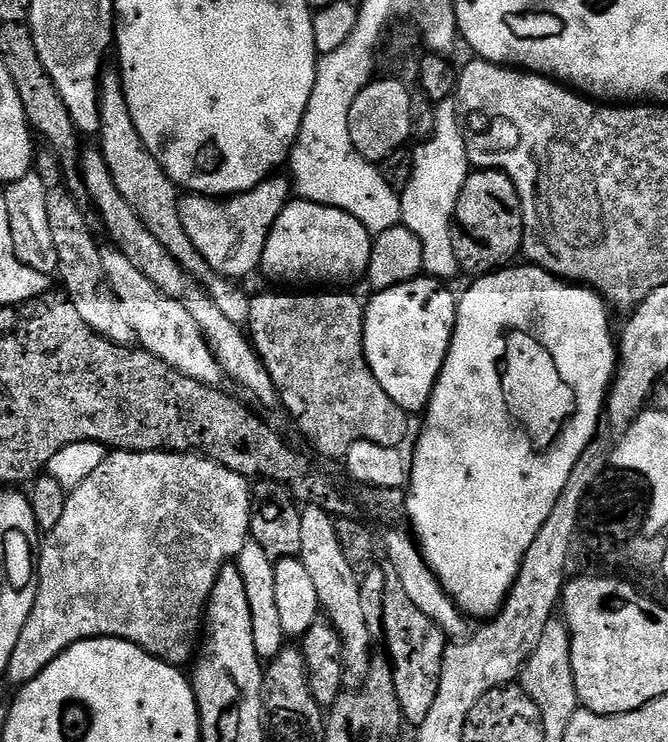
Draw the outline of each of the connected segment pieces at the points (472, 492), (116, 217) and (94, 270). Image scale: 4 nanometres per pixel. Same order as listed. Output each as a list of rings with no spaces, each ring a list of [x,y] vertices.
[[[524,262],[521,265],[521,268],[516,268],[517,266],[505,266],[497,271],[488,273],[487,276],[473,279],[471,281],[472,285],[465,290],[464,296],[462,292],[462,295],[459,297],[456,305],[456,329],[452,335],[452,345],[448,348],[446,362],[442,366],[440,376],[436,380],[432,396],[428,399],[426,415],[423,417],[423,419],[425,418],[424,429],[420,432],[420,441],[416,444],[416,453],[411,453],[410,456],[410,483],[406,488],[408,494],[408,524],[414,533],[415,539],[418,541],[418,547],[424,555],[425,562],[428,563],[428,568],[440,579],[440,584],[444,587],[446,594],[450,594],[450,598],[456,603],[457,608],[469,617],[484,616],[480,618],[491,618],[504,607],[504,601],[507,600],[508,592],[516,580],[516,575],[520,572],[524,556],[530,550],[530,542],[534,542],[538,530],[542,530],[542,522],[546,522],[546,518],[550,518],[550,510],[554,510],[554,502],[558,502],[558,496],[562,493],[564,487],[566,487],[566,482],[570,479],[571,471],[574,470],[574,464],[578,462],[578,458],[586,450],[587,444],[596,438],[596,428],[600,424],[600,417],[604,414],[605,400],[608,397],[609,387],[617,370],[618,344],[614,339],[614,332],[612,336],[612,324],[608,321],[610,308],[604,297],[599,292],[587,286],[581,286],[575,282],[565,282],[559,276],[551,276],[547,270],[537,268],[535,264]]]
[[[92,146],[92,148],[83,149],[80,157],[80,175],[84,177],[84,185],[88,191],[87,199],[92,200],[93,206],[96,207],[96,212],[100,215],[100,220],[104,223],[109,238],[112,239],[109,241],[114,247],[122,254],[126,254],[126,258],[130,258],[134,270],[146,274],[146,278],[150,278],[150,282],[154,282],[154,286],[158,286],[158,290],[162,290],[162,294],[184,304],[186,310],[190,312],[190,318],[194,318],[194,322],[200,327],[212,351],[212,356],[229,381],[233,380],[238,387],[245,388],[258,403],[265,404],[268,408],[277,407],[276,387],[266,366],[261,362],[260,355],[253,348],[251,339],[245,334],[241,325],[230,322],[230,318],[226,318],[226,314],[222,314],[222,310],[218,310],[218,306],[214,306],[214,302],[207,292],[168,253],[166,246],[162,246],[162,242],[158,242],[158,238],[154,238],[154,234],[150,234],[150,230],[146,230],[142,218],[138,218],[138,214],[134,214],[130,202],[126,202],[122,198],[122,194],[118,194],[118,186],[114,186],[114,178],[110,178],[110,170],[106,166],[99,147]]]
[[[41,151],[34,160],[34,170],[42,178],[42,186],[46,186],[46,219],[50,222],[50,235],[54,238],[54,250],[58,250],[58,277],[64,285],[63,291],[66,293],[68,300],[74,302],[74,310],[82,317],[82,322],[90,326],[102,338],[106,338],[115,344],[132,346],[136,344],[136,335],[130,322],[126,322],[126,314],[118,302],[118,298],[112,293],[112,288],[108,285],[106,270],[102,270],[102,248],[96,245],[96,240],[92,237],[92,228],[88,225],[88,220],[80,210],[81,203],[73,198],[69,192],[67,184],[64,182],[64,173],[60,171],[60,164],[51,152]]]

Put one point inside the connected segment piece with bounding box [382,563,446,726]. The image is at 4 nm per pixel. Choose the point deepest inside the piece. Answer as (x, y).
(416, 644)

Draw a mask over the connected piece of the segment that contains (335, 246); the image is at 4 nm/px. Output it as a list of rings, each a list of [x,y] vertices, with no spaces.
[[[292,198],[282,214],[278,214],[270,238],[266,238],[259,271],[277,280],[280,286],[348,286],[351,280],[359,276],[361,279],[367,273],[373,239],[373,234],[358,218],[337,208]]]

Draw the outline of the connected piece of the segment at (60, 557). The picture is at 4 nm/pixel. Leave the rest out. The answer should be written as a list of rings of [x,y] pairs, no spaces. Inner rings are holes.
[[[113,451],[105,455],[102,466],[90,474],[76,488],[71,489],[66,502],[66,511],[58,526],[50,530],[44,537],[44,545],[38,548],[38,575],[36,577],[36,597],[34,610],[30,610],[30,618],[26,618],[26,626],[22,626],[22,634],[18,634],[18,646],[14,646],[14,654],[10,654],[6,679],[15,686],[29,684],[58,654],[62,654],[70,646],[83,640],[97,640],[103,636],[118,638],[146,650],[150,655],[158,657],[162,662],[184,666],[195,657],[198,641],[202,636],[202,625],[208,607],[208,599],[214,590],[214,582],[218,582],[218,574],[235,561],[245,546],[250,543],[250,518],[252,517],[252,490],[249,481],[239,476],[234,470],[209,460],[207,456],[197,456],[186,452],[121,452]]]

